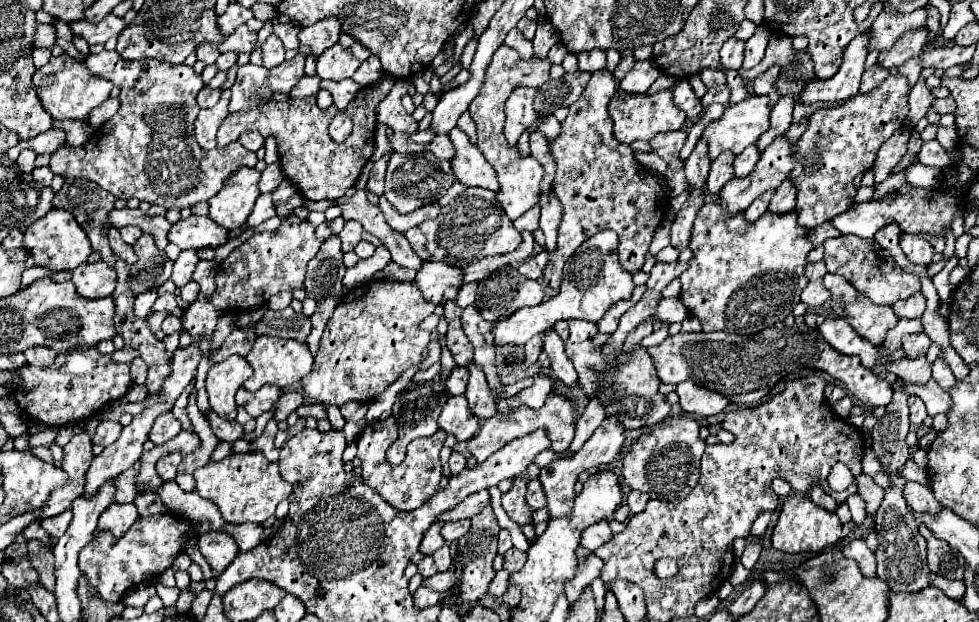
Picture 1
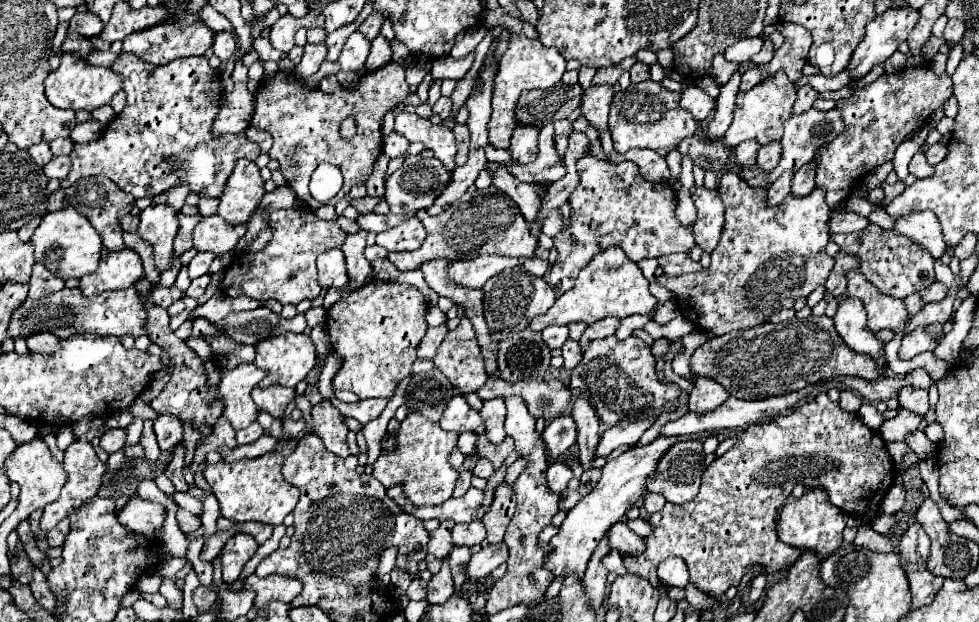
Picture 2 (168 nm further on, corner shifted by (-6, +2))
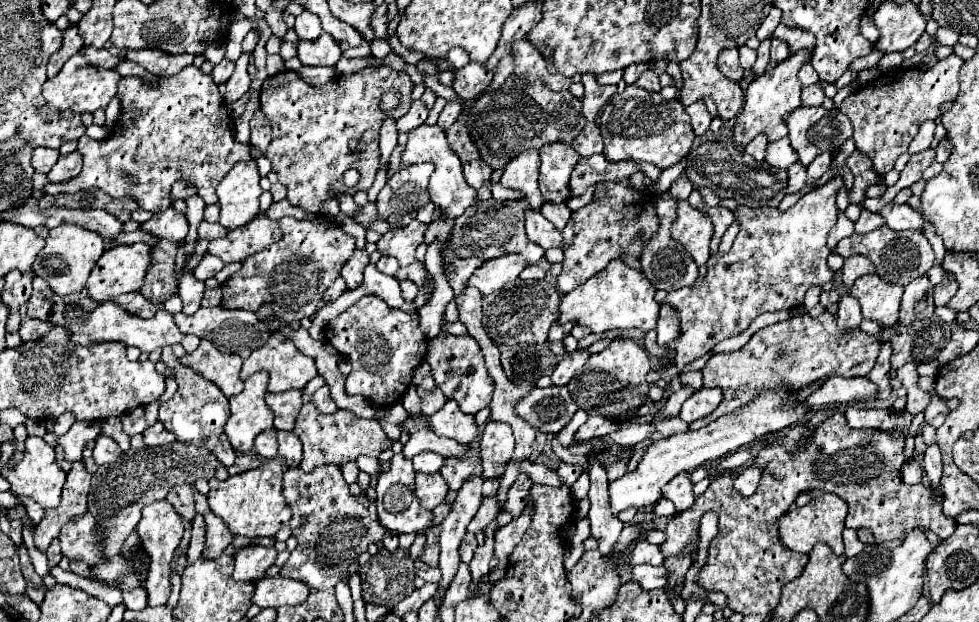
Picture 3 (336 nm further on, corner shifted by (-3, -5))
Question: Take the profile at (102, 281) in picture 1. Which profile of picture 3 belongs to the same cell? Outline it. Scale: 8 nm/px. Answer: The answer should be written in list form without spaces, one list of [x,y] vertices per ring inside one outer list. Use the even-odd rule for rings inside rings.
[[[145,243],[121,245],[111,251],[105,251],[89,275],[89,281],[87,281],[89,299],[93,299],[95,303],[107,303],[123,293],[139,291],[143,285],[147,267],[149,267],[149,245],[145,245]]]

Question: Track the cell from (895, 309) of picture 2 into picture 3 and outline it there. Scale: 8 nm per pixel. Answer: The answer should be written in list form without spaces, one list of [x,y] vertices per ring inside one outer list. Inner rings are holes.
[[[863,275],[851,287],[851,295],[861,303],[863,317],[877,321],[885,329],[893,327],[897,321],[901,293],[901,285],[889,285],[877,275]]]

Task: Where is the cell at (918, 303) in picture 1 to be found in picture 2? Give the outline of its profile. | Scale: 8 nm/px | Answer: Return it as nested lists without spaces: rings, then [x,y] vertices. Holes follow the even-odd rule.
[[[936,280],[932,286],[920,290],[920,296],[922,296],[924,302],[938,302],[938,300],[942,300],[946,294],[948,294],[948,288],[946,288],[942,282],[938,282],[938,280]]]

